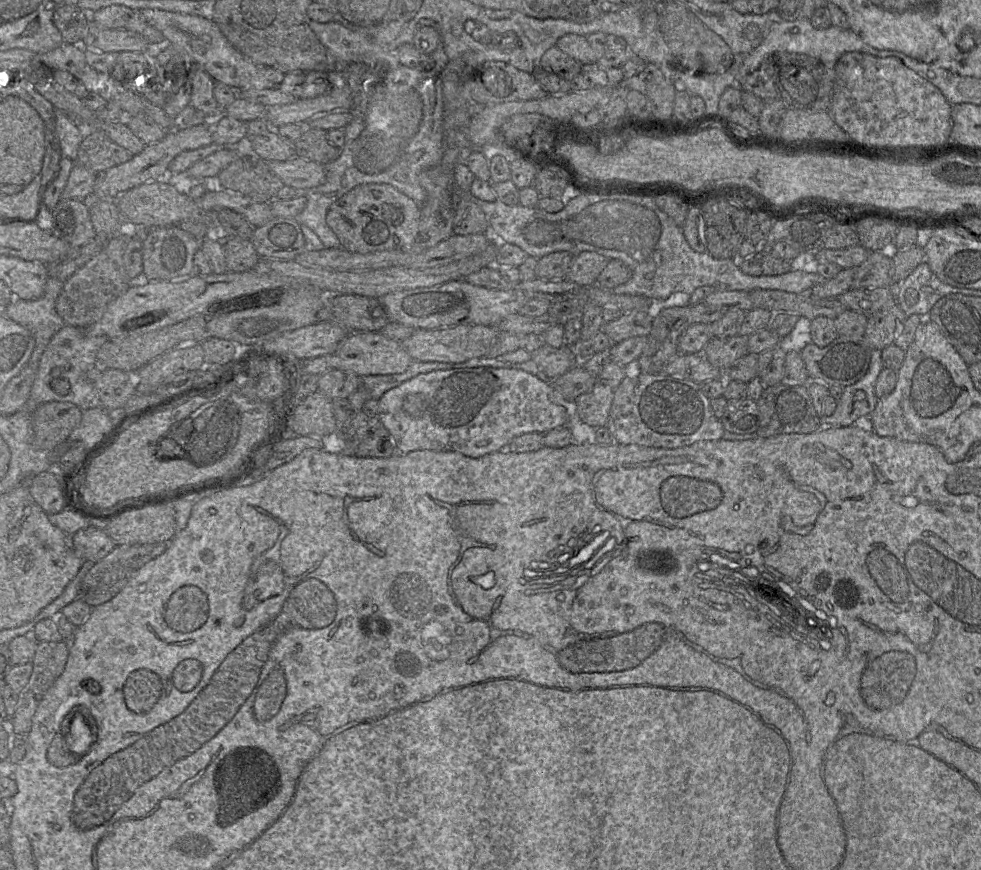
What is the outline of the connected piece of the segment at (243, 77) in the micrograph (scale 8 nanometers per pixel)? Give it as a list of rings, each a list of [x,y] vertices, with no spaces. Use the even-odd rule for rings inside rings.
[[[146,8],[139,11],[150,25],[162,33],[166,44],[182,49],[215,82],[224,83],[236,91],[279,90],[277,86],[283,76],[285,77],[285,74],[271,67],[252,62],[227,40],[214,21],[200,16],[154,8]]]

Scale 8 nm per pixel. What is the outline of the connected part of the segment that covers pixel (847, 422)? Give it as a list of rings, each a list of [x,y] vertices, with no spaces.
[[[878,349],[872,350],[870,366],[865,376],[844,388],[843,395],[831,416],[820,417],[823,428],[851,426],[859,417],[871,415],[878,402],[876,381],[884,368],[881,352],[882,350]]]

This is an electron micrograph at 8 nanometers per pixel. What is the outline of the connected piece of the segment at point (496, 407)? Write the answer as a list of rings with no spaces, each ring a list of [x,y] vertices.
[[[473,367],[434,370],[422,373],[385,392],[378,400],[379,419],[394,439],[395,453],[417,450],[455,451],[478,458],[506,449],[516,436],[563,427],[569,419],[569,404],[563,401],[553,385],[528,372],[515,368]]]

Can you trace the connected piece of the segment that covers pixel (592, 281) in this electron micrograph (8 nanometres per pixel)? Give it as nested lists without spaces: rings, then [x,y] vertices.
[[[580,252],[574,255],[566,278],[582,287],[595,285],[607,262],[608,259],[597,252]]]

